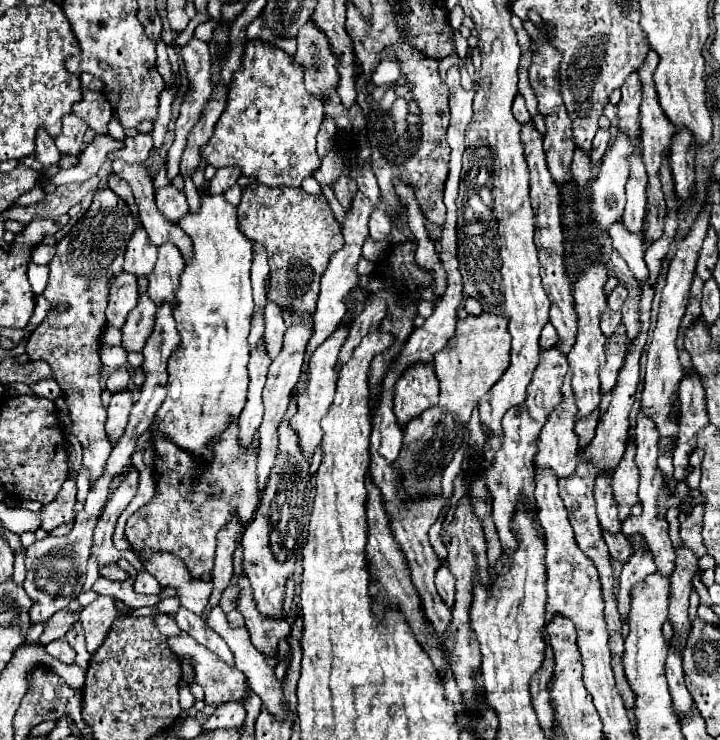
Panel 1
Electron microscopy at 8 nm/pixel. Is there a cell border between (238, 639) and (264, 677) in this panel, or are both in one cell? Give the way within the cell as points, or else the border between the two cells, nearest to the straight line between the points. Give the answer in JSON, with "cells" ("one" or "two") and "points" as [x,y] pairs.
{"cells":"one","points":[[247,659]]}

